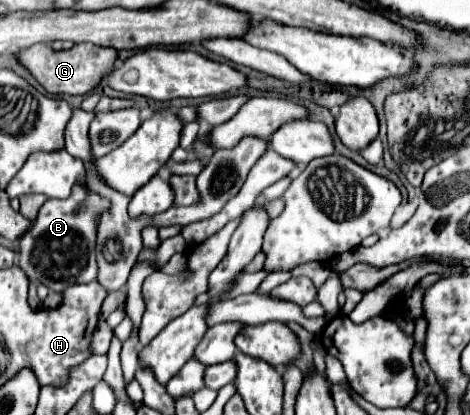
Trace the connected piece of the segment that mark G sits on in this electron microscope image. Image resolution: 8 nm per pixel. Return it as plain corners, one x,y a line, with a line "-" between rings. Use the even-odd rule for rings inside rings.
40,43
40,45
34,45
34,47
20,51
18,57
48,93
86,95
104,83
104,75
110,75
116,69
118,51
106,49
100,45
96,47
92,43
80,43
68,51
54,51
50,45

